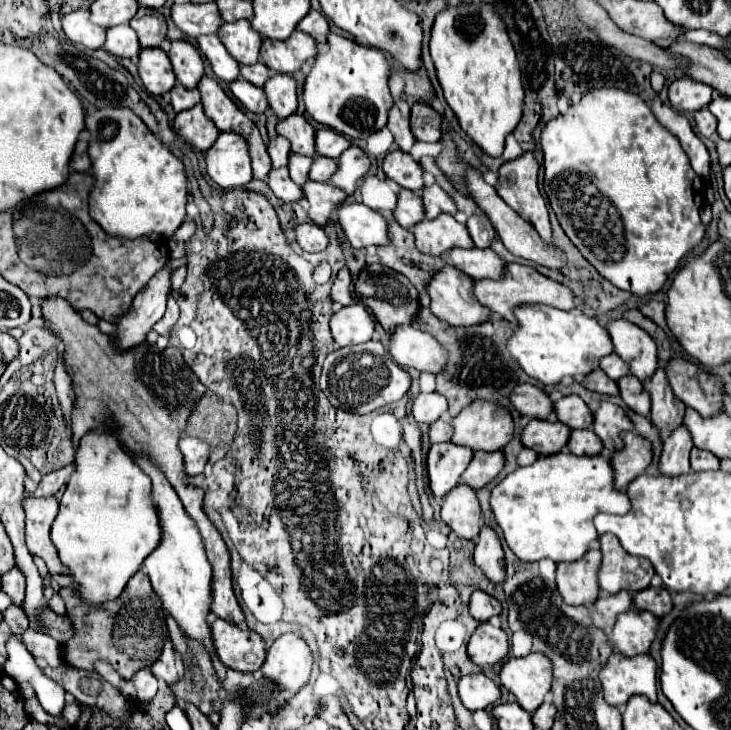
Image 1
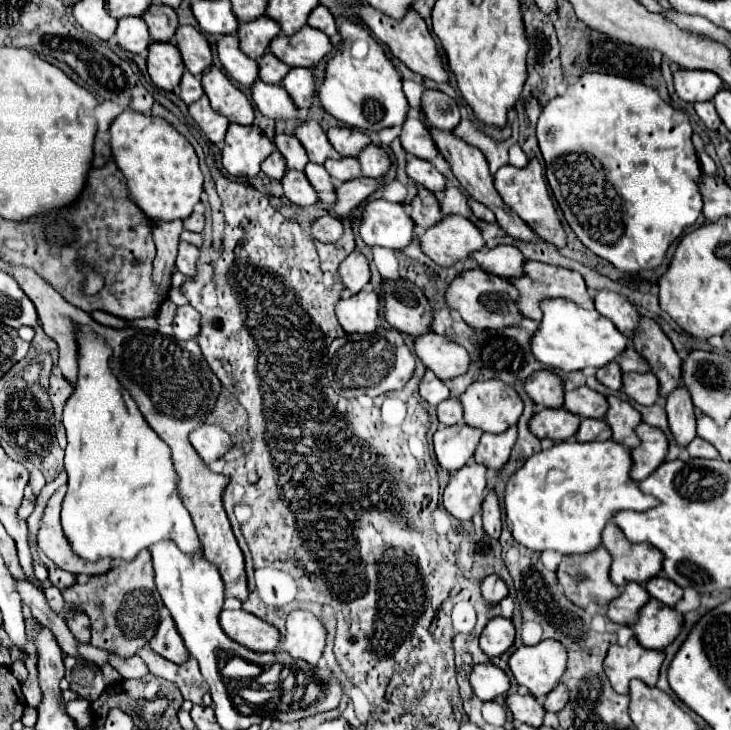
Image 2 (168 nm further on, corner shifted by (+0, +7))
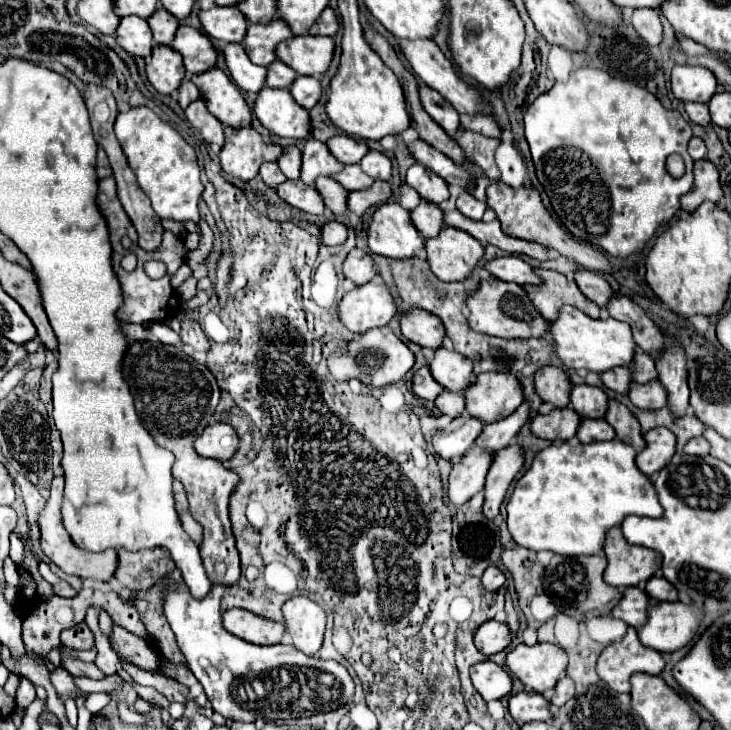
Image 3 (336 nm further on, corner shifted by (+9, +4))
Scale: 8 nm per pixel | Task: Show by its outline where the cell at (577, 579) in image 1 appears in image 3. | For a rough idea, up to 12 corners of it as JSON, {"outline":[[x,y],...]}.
{"outline":[[554,555],[544,593],[586,621],[608,615],[620,589],[604,555]]}

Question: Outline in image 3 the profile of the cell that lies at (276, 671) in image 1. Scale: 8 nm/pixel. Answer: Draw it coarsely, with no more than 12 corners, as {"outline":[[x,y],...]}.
{"outline":[[288,599],[284,623],[292,645],[314,657],[322,647],[324,609]]}

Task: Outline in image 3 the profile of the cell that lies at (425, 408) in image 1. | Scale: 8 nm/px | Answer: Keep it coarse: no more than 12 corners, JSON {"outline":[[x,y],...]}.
{"outline":[[428,367],[412,377],[412,391],[424,401],[434,401],[444,387],[436,383]]}

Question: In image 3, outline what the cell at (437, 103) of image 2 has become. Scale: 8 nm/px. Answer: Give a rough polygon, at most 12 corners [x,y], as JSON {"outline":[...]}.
{"outline":[[420,87],[424,111],[452,137],[458,111],[438,91]]}

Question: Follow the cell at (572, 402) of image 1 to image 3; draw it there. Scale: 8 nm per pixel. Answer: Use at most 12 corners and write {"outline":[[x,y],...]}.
{"outline":[[574,385],[570,407],[600,419],[608,397],[600,387]]}

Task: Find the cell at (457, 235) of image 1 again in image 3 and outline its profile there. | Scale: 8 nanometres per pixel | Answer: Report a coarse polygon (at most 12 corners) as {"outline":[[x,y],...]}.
{"outline":[[454,227],[426,239],[442,281],[468,277],[482,243]]}

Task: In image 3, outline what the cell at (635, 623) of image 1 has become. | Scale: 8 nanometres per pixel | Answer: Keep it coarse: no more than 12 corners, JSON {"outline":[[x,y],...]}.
{"outline":[[654,603],[642,645],[672,653],[688,645],[702,609]]}

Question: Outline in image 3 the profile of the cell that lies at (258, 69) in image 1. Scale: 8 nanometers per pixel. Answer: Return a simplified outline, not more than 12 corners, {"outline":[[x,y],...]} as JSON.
{"outline":[[278,59],[268,65],[268,87],[288,87],[296,71]]}

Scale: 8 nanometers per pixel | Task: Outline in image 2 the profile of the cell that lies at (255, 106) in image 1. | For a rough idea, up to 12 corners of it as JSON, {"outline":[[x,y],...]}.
{"outline":[[279,84],[251,88],[259,112],[271,120],[297,120],[299,108]]}

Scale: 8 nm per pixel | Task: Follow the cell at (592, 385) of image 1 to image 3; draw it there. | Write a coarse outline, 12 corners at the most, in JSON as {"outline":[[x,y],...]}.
{"outline":[[628,367],[600,373],[608,389],[628,393],[632,381]]}

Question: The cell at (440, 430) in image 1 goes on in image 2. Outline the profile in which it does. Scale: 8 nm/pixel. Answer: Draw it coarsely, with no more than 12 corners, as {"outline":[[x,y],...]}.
{"outline":[[447,398],[437,406],[441,426],[461,422],[461,402]]}

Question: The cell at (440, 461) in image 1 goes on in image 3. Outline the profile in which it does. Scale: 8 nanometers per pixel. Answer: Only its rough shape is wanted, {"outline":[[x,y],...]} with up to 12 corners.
{"outline":[[470,415],[434,433],[434,453],[456,461],[484,425]]}

